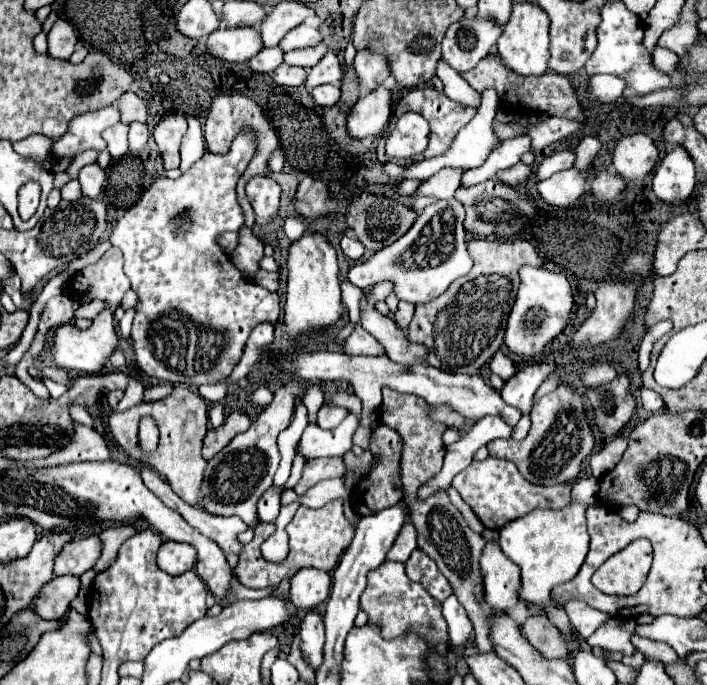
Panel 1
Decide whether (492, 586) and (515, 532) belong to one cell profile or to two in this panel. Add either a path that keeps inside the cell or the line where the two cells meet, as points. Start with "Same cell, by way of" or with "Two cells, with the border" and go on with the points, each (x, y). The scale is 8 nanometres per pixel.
Two cells, with the border (498, 543), (501, 547), (501, 550), (503, 551), (503, 554), (505, 554), (505, 556), (507, 556), (509, 560), (512, 560), (520, 568), (520, 599)

